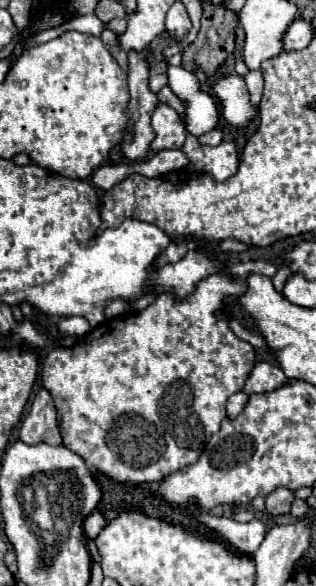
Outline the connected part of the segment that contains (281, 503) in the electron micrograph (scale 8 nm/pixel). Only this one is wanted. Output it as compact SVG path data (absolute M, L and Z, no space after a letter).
M283 487L275 489L275 493L271 493L271 495L265 499L265 503L267 503L267 513L269 513L271 517L287 515L293 499L295 499L295 497L293 497L293 493L291 493L289 489L283 489Z

